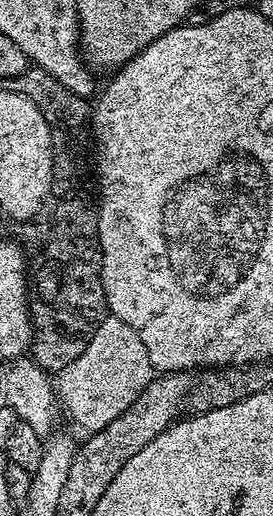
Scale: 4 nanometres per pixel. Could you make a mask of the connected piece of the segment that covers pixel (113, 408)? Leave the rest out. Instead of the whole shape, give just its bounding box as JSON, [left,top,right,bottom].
[53,317,152,433]

